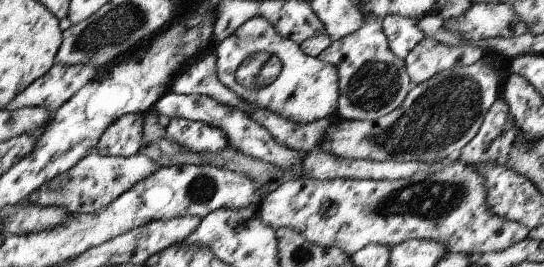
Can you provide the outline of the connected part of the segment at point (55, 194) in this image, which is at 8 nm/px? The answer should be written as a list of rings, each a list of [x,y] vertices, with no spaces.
[[[93,151],[77,161],[77,164],[73,165],[69,171],[62,172],[57,177],[43,183],[26,200],[28,203],[35,203],[41,207],[60,206],[65,211],[69,211],[69,214],[92,213],[106,207],[121,193],[125,193],[129,187],[133,187],[137,181],[149,177],[157,169],[159,169],[159,165],[155,161],[151,161],[149,157],[139,152],[128,157],[122,157],[101,156]]]

